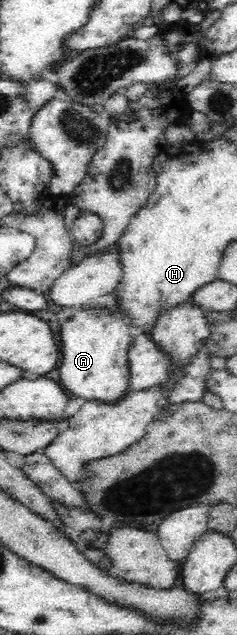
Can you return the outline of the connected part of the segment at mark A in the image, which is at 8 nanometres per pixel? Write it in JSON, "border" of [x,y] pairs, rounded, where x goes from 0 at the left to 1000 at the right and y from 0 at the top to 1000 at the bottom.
{"border":[[[359,483],[262,509],[253,518],[262,572],[245,584],[262,606],[312,625],[489,639],[565,614],[540,570],[557,534],[557,524],[511,496],[464,493],[456,487]]]}

